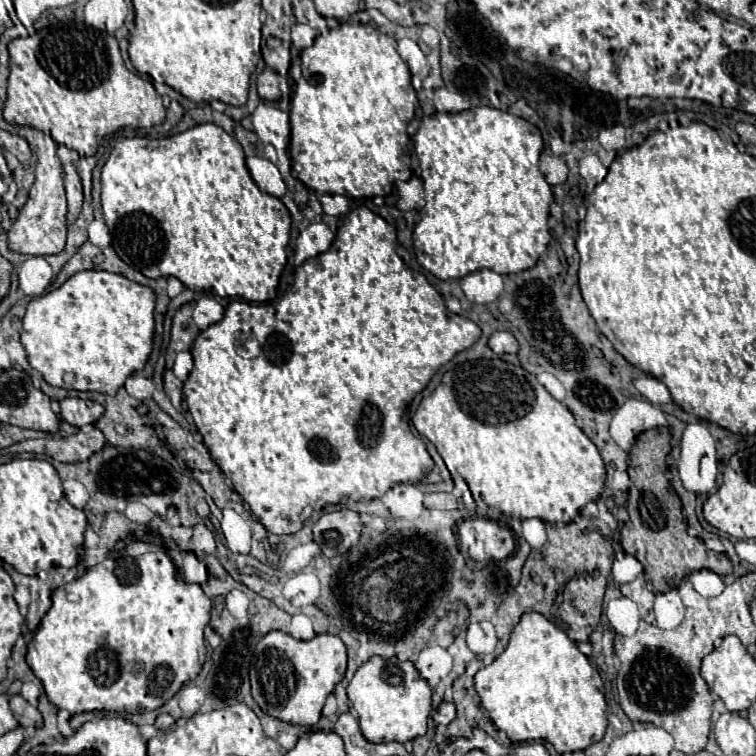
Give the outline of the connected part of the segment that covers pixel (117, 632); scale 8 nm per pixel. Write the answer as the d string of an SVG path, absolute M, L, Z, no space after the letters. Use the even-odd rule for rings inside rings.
M133 542L121 554L111 554L87 570L85 576L53 592L53 606L43 616L29 644L27 664L41 680L51 704L71 714L91 710L121 714L157 710L171 700L185 682L199 674L205 662L203 630L209 624L209 612L211 600L201 586L187 584L177 576L177 568L165 548Z

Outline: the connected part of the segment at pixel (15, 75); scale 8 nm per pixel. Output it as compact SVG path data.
M81 20L59 22L37 30L33 36L15 38L9 42L9 88L3 118L15 126L29 126L49 134L57 144L79 152L79 156L93 156L103 136L117 128L149 128L165 120L165 106L151 82L129 72L119 52L113 34L85 26Z

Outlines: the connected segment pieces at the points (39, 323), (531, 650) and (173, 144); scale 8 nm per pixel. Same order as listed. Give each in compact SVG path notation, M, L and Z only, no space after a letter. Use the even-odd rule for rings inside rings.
M83 270L71 276L63 286L33 298L23 318L21 344L27 352L29 364L41 372L43 380L51 386L65 390L93 390L101 394L115 394L125 380L143 370L153 346L153 308L155 294L121 274L105 270Z
M525 612L519 624L513 628L511 638L503 654L499 654L493 664L485 666L475 674L475 692L481 698L481 706L487 710L493 724L503 730L511 742L527 742L527 740L547 740L559 754L585 750L593 742L599 742L607 728L605 718L605 688L599 672L589 664L587 656L579 652L573 640L559 630L553 622L549 622L539 612ZM525 718L531 718L533 724L525 724Z
M199 124L195 128L181 132L181 134L175 134L169 138L159 138L159 140L147 140L147 138L139 136L119 137L111 156L107 158L107 162L101 170L101 205L105 224L113 234L115 252L119 254L119 258L125 264L137 268L143 276L147 276L147 278L175 276L193 292L211 292L221 298L225 298L225 296L243 298L247 302L269 302L275 298L279 276L287 262L291 216L279 198L265 194L257 188L257 184L253 182L253 178L245 166L245 154L243 154L241 144L233 136L229 136L223 128L219 128L217 124Z

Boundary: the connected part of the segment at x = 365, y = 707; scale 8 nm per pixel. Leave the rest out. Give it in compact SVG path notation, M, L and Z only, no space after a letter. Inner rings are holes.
M373 656L369 658L353 676L353 680L347 686L347 696L351 700L351 706L355 708L355 712L359 714L359 726L363 736L369 742L407 742L413 740L417 736L423 736L427 732L427 718L431 712L431 688L427 684L427 680L423 680L419 676L419 672L413 668L413 664L407 662L399 662L397 658L381 658L381 656Z

